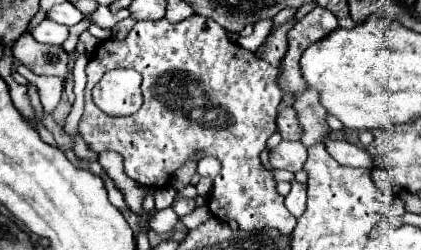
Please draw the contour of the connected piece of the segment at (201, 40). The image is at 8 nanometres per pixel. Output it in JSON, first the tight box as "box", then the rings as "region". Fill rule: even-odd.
{"box":[79,16,297,234],"region":[[[189,16],[177,24],[161,20],[139,20],[125,40],[105,40],[95,50],[91,62],[87,64],[87,88],[85,88],[85,112],[79,120],[79,132],[85,142],[95,150],[115,150],[125,160],[125,172],[129,178],[137,180],[143,186],[161,188],[175,174],[175,170],[195,155],[197,150],[213,154],[221,160],[221,172],[215,178],[213,192],[209,196],[209,210],[223,222],[235,220],[241,230],[255,232],[263,228],[275,228],[281,234],[291,234],[295,230],[297,218],[283,214],[283,200],[247,200],[247,180],[263,182],[267,172],[259,160],[259,154],[265,150],[269,136],[277,130],[277,106],[281,102],[281,88],[277,84],[279,70],[273,68],[263,58],[253,52],[243,50],[239,44],[227,38],[227,30],[211,18]],[[113,68],[133,68],[143,76],[143,106],[139,112],[125,117],[111,117],[101,112],[93,103],[92,89],[97,80],[103,78],[107,70]]]}

